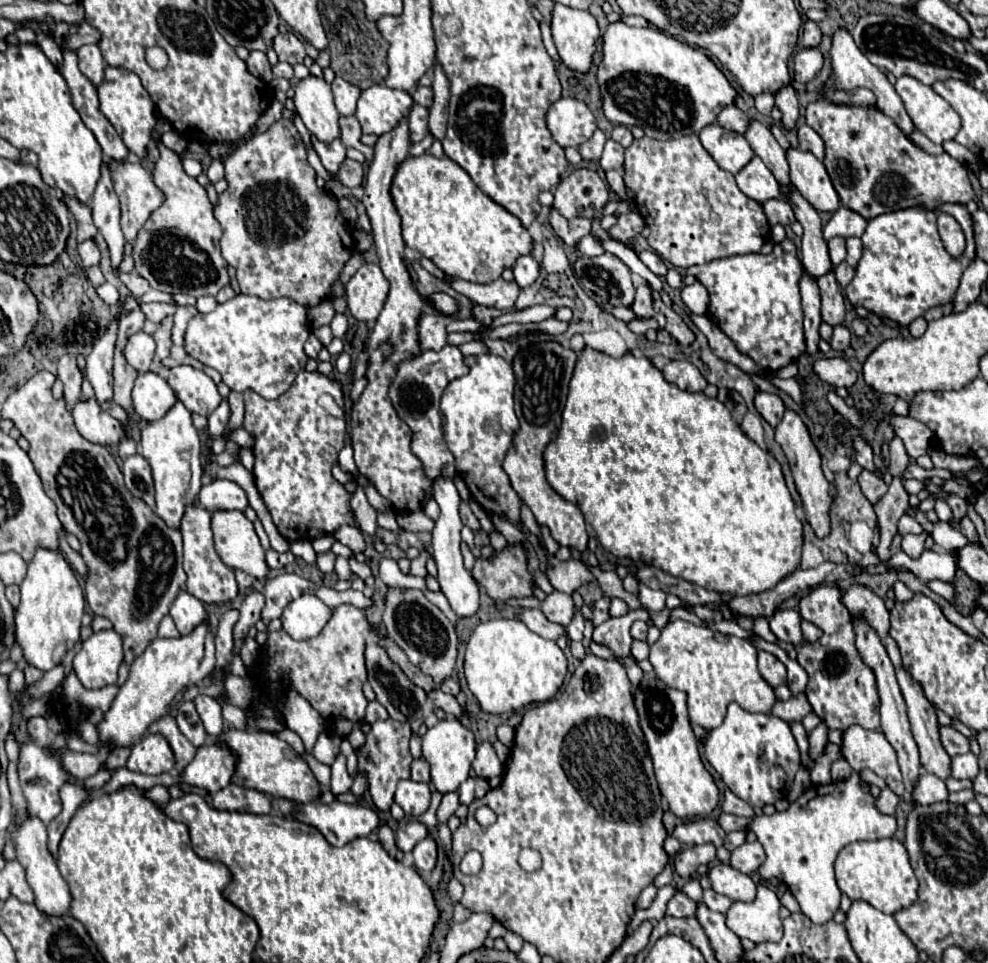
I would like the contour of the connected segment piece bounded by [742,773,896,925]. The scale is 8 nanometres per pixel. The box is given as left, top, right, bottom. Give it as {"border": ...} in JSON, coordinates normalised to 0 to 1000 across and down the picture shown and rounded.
{"border":[[[862,803],[862,807],[856,809],[856,811],[820,817],[796,842],[783,844],[783,846],[763,848],[757,860],[751,863],[754,867],[756,867],[756,863],[763,865],[765,871],[771,875],[771,880],[775,884],[775,894],[767,902],[769,911],[771,913],[779,913],[779,911],[789,913],[791,911],[791,917],[802,925],[802,929],[810,938],[812,948],[820,956],[832,961],[832,958],[838,958],[850,942],[850,929],[852,927],[848,923],[844,906],[844,895],[846,888],[850,886],[850,882],[856,880],[858,875],[870,873],[870,871],[883,873],[883,871],[903,869],[905,863],[907,863],[907,850],[903,846],[893,846],[893,844],[889,844],[889,840],[885,840],[885,828],[879,823],[879,815],[872,813],[868,803]]]}

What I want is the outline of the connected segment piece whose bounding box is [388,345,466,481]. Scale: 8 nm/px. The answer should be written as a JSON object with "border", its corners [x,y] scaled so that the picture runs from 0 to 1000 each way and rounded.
{"border":[[[449,358],[445,364],[431,362],[425,369],[407,375],[401,383],[401,391],[395,398],[395,416],[403,429],[403,433],[415,443],[417,448],[417,460],[415,468],[425,477],[429,491],[435,499],[443,495],[460,495],[462,493],[462,483],[460,483],[460,472],[451,464],[451,456],[447,454],[447,433],[445,433],[445,412],[451,404],[451,400],[462,394],[472,389],[472,379],[470,379],[470,369],[464,364],[460,358]]]}

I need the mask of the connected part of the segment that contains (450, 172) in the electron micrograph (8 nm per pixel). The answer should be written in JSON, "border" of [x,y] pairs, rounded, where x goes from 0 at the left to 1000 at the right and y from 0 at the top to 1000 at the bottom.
{"border":[[[429,159],[425,163],[409,165],[399,180],[395,202],[403,223],[407,225],[409,252],[415,259],[425,261],[429,267],[439,271],[443,279],[457,288],[478,294],[498,294],[506,288],[510,277],[518,277],[526,265],[538,261],[538,246],[528,236],[528,232],[508,213],[500,211],[492,200],[488,200],[476,182],[453,163],[443,165],[435,159]]]}

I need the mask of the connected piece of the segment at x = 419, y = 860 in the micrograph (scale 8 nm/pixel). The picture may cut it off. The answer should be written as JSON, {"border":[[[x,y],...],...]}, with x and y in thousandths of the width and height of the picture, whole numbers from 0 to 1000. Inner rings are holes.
{"border":[[[437,869],[427,871],[427,873],[419,880],[417,888],[419,888],[419,900],[421,900],[423,904],[429,904],[429,907],[437,904],[439,898],[441,898],[441,873],[439,873]]]}

